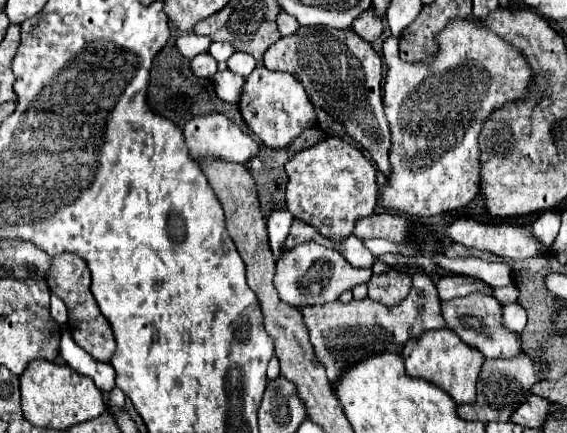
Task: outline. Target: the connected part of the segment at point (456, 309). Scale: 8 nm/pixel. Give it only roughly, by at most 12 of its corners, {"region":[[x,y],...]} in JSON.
{"region":[[483,293],[441,301],[447,327],[485,359],[509,359],[521,337]]}

